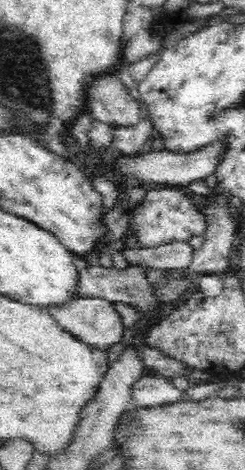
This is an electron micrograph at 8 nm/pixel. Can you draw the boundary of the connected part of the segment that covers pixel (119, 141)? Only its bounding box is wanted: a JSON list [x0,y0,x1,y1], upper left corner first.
[112,117,152,156]

